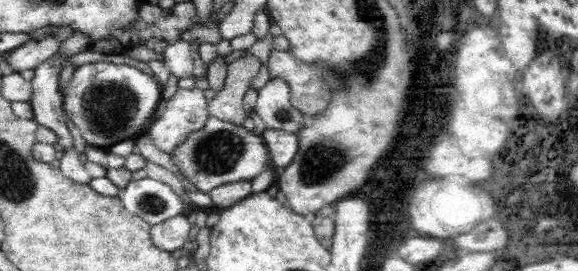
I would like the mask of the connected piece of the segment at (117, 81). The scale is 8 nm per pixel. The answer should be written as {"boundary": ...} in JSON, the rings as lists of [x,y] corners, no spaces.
{"boundary":[[[83,64],[64,89],[64,110],[88,145],[108,150],[125,139],[142,135],[162,99],[162,90],[151,76],[127,64]]]}

